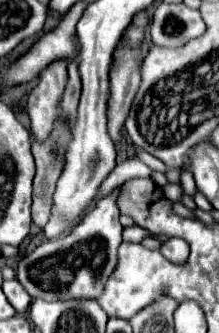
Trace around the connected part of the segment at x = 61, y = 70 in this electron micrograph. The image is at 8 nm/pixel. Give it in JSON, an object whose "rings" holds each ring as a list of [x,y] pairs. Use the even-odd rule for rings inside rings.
{"rings":[[[60,58],[40,74],[38,86],[30,92],[28,98],[28,114],[30,114],[30,132],[36,140],[48,138],[54,118],[56,118],[56,106],[62,98],[62,90],[66,86],[66,66],[68,60]]]}

